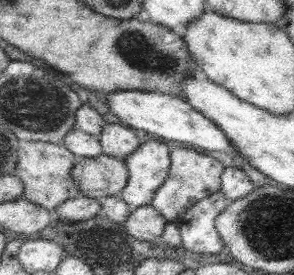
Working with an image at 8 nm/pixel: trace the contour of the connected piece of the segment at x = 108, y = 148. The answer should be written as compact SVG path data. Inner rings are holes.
M113 122L105 125L100 139L103 153L124 161L141 147L138 133L134 131L136 130L123 123L114 124Z

